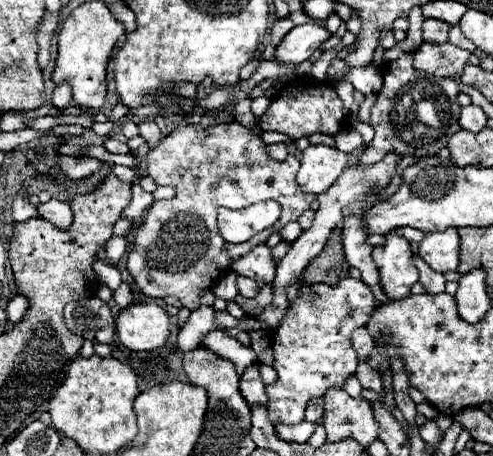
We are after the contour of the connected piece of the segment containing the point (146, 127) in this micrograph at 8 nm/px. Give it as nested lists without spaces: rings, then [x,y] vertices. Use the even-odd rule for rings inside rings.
[[[142,121],[138,129],[140,129],[140,135],[150,143],[150,147],[156,147],[158,141],[162,139],[162,133],[154,121]]]

